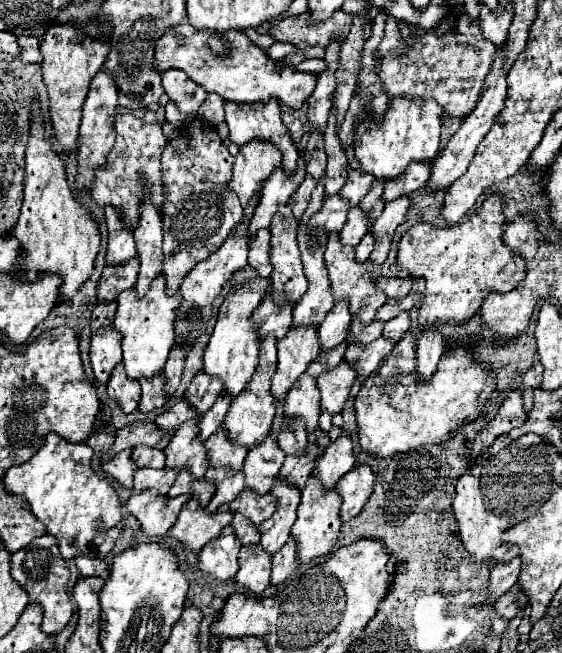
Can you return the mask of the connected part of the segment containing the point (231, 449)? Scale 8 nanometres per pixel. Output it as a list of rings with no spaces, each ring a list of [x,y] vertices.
[[[219,427],[217,433],[213,433],[213,437],[209,437],[205,441],[205,449],[207,449],[207,457],[209,457],[209,469],[241,471],[247,449],[227,441],[225,433],[221,433],[221,431],[223,429]]]

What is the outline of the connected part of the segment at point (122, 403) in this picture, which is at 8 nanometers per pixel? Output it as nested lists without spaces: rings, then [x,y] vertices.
[[[117,365],[117,369],[113,369],[113,375],[109,379],[107,393],[109,399],[113,399],[123,413],[133,413],[139,405],[141,387],[137,381],[129,381],[129,377],[125,377],[123,365]]]

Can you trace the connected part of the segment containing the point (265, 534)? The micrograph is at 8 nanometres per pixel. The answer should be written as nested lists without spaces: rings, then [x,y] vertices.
[[[275,479],[275,485],[271,487],[269,493],[273,493],[273,497],[277,497],[277,509],[275,509],[273,517],[263,521],[257,529],[261,533],[261,547],[265,547],[265,553],[273,555],[289,539],[291,525],[297,519],[299,491],[291,485],[279,483],[279,479]]]

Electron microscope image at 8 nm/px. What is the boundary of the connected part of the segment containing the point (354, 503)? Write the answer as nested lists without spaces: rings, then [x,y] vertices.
[[[355,465],[347,475],[341,477],[341,481],[337,481],[335,491],[343,497],[339,511],[343,523],[353,519],[363,509],[369,495],[373,493],[373,485],[375,475],[369,465]]]

